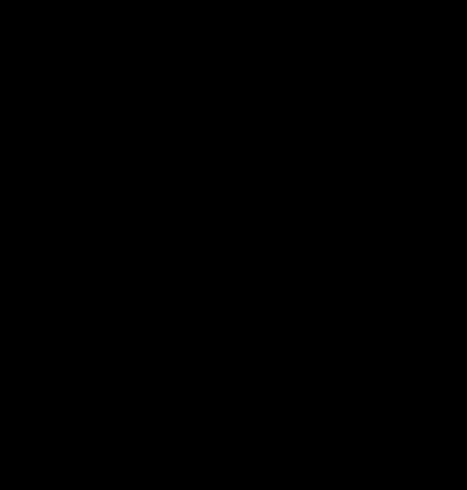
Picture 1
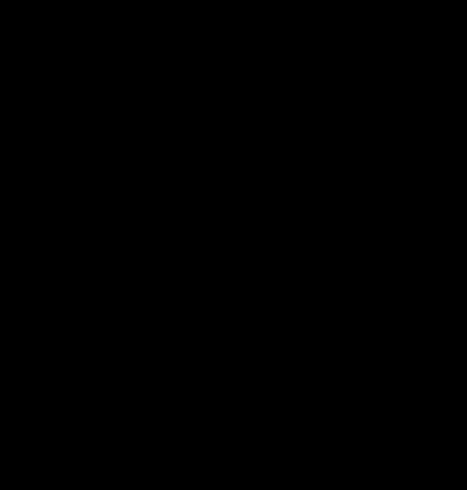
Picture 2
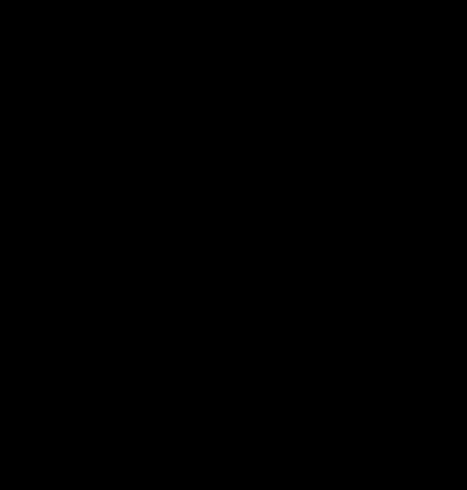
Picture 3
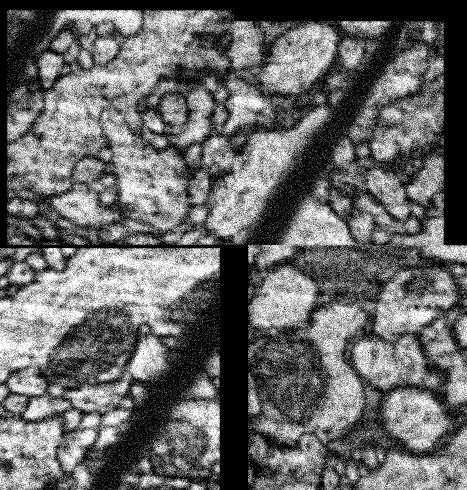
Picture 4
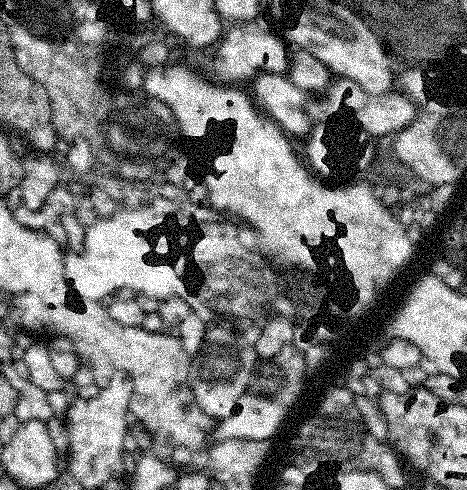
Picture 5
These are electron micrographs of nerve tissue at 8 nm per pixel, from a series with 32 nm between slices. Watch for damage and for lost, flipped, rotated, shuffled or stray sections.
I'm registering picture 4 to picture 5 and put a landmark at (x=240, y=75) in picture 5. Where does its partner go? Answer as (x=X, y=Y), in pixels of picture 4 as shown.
(x=249, y=123)

